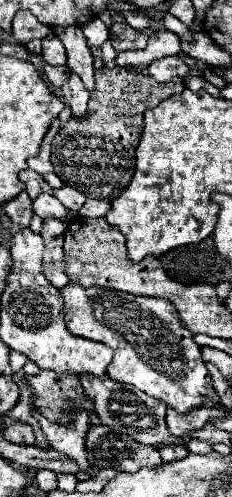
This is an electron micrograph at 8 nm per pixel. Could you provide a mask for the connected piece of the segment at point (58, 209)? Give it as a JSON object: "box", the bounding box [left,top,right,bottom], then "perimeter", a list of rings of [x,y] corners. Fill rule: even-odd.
{"box":[32,194,66,220],"perimeter":[[[42,194],[42,196],[36,196],[32,200],[32,210],[34,214],[38,214],[40,218],[58,218],[62,220],[64,214],[66,214],[66,208],[58,202],[58,198],[54,198],[52,194]]]}

